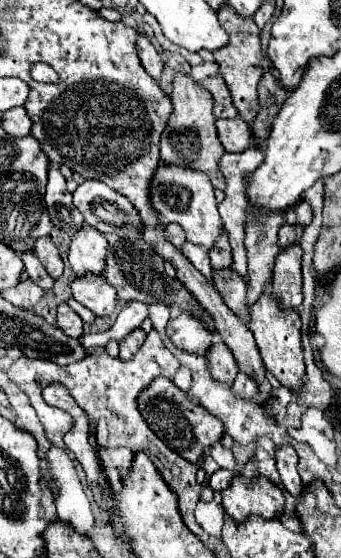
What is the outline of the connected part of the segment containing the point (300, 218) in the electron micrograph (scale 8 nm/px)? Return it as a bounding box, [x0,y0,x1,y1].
[295,203,311,225]

